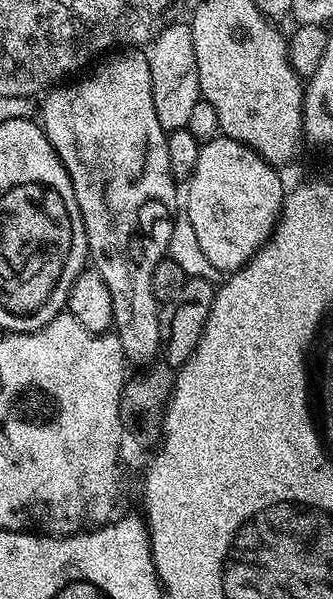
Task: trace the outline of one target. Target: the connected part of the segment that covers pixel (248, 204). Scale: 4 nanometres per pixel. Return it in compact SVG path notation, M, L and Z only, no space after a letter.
M216 137L200 146L197 169L185 183L185 214L193 221L202 251L221 273L244 267L271 238L285 198L279 175L246 143Z

